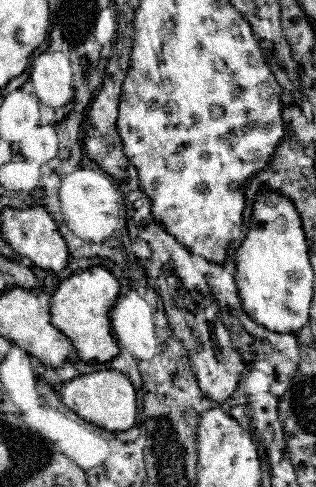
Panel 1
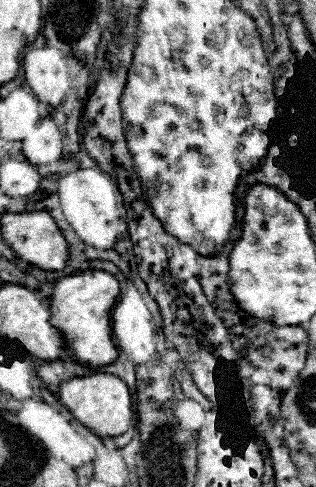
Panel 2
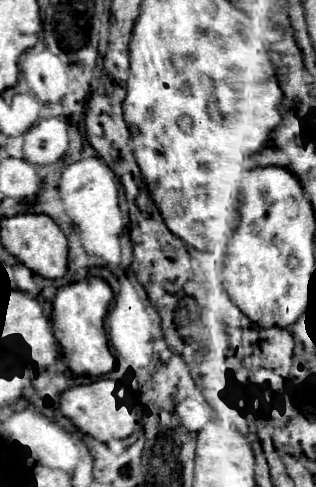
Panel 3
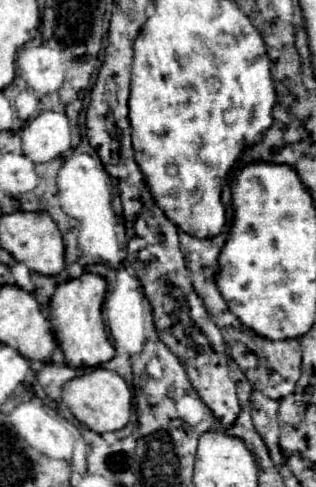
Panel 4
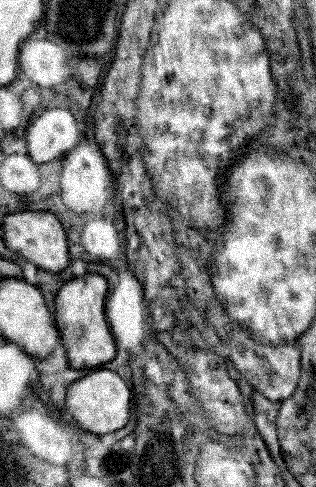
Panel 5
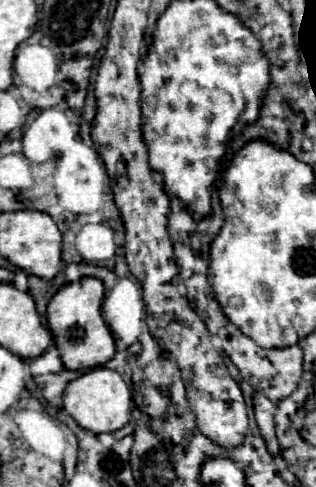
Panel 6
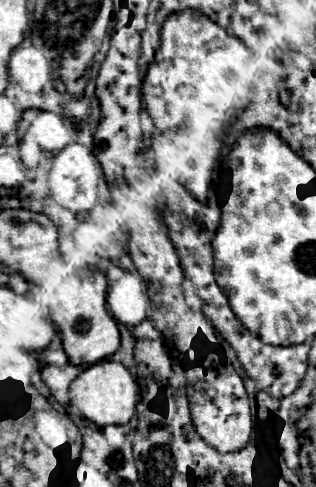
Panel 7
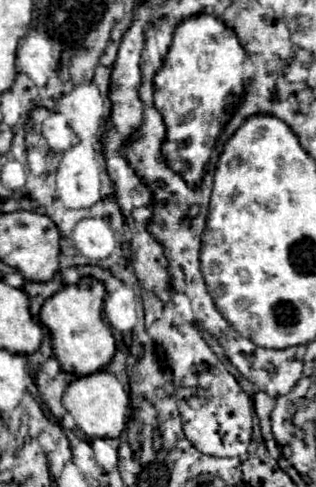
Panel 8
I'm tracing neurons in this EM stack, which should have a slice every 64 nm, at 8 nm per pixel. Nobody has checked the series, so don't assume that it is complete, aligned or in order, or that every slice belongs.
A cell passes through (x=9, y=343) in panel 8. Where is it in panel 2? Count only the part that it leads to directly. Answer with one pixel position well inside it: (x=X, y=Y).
(x=14, y=311)

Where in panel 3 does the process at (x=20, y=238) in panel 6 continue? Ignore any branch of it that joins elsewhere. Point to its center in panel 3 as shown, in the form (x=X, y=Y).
(x=33, y=239)

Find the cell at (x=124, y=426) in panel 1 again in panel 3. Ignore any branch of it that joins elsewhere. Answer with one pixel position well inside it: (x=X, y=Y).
(x=106, y=410)

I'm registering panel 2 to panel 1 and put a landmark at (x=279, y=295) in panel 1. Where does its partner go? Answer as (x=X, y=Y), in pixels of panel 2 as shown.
(x=287, y=288)

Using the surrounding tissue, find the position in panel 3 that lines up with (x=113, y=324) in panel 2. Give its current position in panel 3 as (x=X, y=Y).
(x=109, y=334)

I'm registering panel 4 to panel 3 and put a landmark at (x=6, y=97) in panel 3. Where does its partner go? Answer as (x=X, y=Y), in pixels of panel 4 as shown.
(x=6, y=93)

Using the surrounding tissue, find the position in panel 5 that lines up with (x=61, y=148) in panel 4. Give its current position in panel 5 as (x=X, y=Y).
(x=66, y=147)

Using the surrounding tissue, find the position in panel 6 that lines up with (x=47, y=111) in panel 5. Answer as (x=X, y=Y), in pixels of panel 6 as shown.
(x=42, y=113)

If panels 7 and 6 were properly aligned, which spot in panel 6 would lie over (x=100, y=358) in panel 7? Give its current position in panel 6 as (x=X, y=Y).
(x=94, y=366)

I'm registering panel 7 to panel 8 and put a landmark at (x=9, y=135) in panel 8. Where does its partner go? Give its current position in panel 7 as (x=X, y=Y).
(x=2, y=134)

